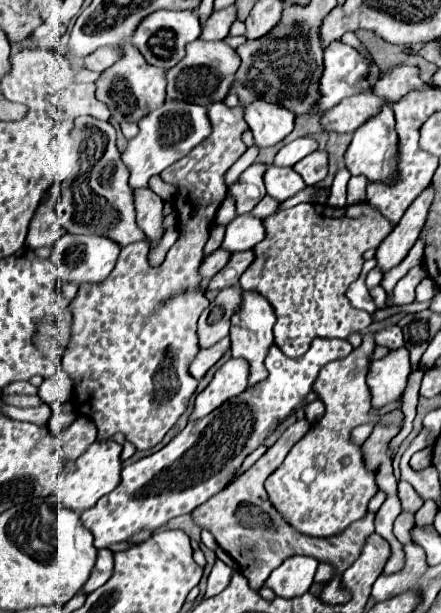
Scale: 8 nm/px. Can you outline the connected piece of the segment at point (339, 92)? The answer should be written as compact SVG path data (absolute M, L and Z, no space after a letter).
M334 41L324 51L324 71L320 79L320 103L316 111L324 113L348 95L368 91L368 61L342 41Z

